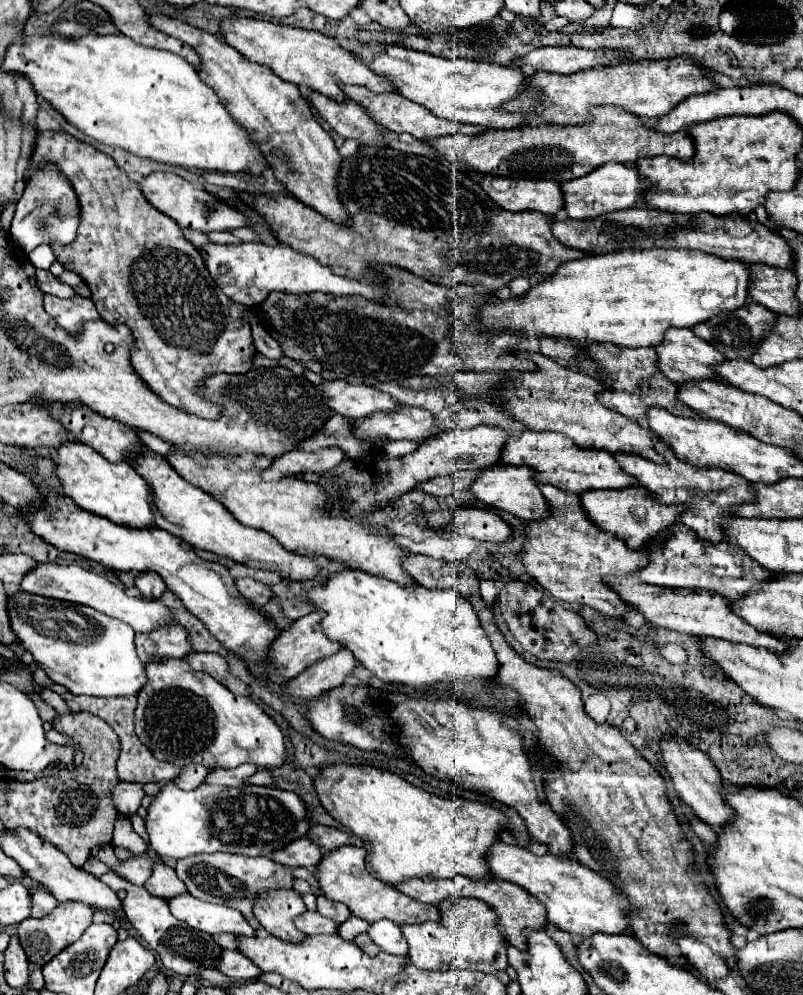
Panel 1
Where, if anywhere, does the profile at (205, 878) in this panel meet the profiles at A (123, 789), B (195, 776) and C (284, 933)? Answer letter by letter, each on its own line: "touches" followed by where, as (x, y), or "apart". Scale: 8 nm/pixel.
A: apart
B: apart
C: touches (263, 894)

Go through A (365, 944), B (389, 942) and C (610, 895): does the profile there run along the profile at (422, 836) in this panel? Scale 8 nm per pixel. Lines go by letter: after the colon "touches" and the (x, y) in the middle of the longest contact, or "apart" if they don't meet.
A: apart
B: apart
C: touches (485, 858)

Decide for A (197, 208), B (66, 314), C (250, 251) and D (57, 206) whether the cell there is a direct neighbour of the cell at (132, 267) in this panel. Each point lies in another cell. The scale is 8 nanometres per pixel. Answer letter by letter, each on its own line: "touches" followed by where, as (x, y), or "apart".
A: touches (157, 208)
B: touches (95, 307)
C: touches (213, 278)
D: touches (75, 196)

